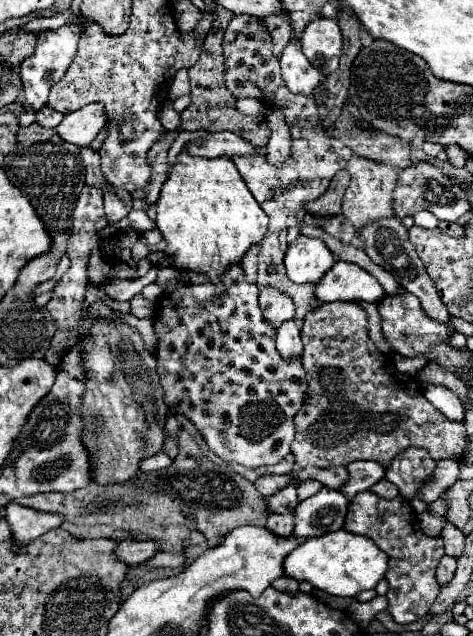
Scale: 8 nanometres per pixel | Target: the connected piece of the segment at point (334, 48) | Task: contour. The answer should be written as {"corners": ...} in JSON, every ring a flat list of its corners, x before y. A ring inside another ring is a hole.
{"corners":[[327,17,313,19,301,35,301,51,323,75,333,73,339,67,341,55,341,31,337,21]]}

